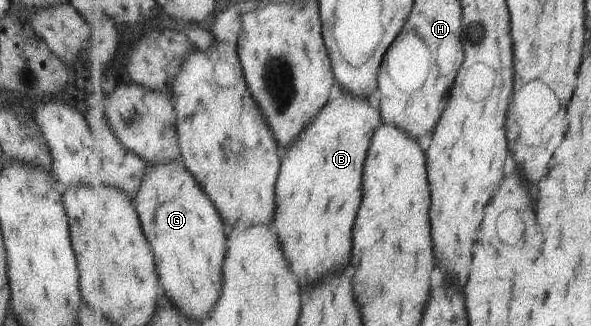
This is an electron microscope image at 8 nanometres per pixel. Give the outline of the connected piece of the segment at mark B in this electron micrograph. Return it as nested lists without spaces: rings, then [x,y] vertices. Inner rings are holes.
[[[349,92],[343,94],[339,100],[327,103],[315,118],[315,122],[303,132],[303,136],[291,148],[282,152],[283,172],[277,184],[279,212],[275,214],[275,226],[279,236],[283,236],[283,248],[287,248],[291,268],[299,272],[299,284],[313,286],[319,280],[325,280],[331,274],[341,272],[345,266],[349,266],[353,250],[353,226],[359,206],[363,202],[363,166],[371,138],[384,124],[382,114],[367,100]]]

